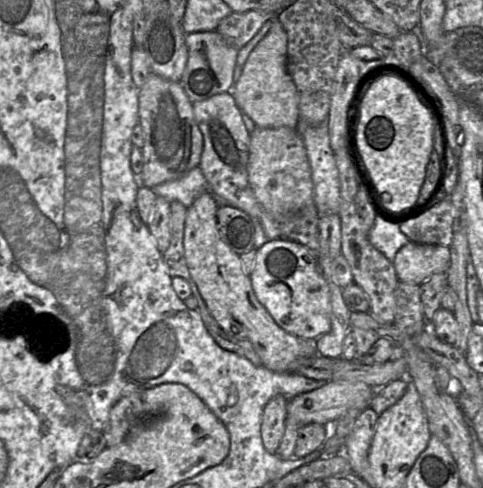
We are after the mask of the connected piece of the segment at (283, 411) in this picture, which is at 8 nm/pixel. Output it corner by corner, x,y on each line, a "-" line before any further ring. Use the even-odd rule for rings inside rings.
273,397
264,407
261,420
261,438
265,450
275,454
285,433
288,399

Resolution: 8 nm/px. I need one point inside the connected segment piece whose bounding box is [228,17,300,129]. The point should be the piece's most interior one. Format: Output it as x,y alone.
265,91

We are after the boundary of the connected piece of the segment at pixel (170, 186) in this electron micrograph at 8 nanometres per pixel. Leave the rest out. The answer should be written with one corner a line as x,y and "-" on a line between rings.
200,166
195,167
181,178
162,183
151,189
169,203
178,201
187,208
203,193
212,193

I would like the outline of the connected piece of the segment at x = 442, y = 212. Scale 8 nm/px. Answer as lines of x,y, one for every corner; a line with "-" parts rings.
445,198
421,215
400,224
400,230
420,244
450,247
453,243
454,206

